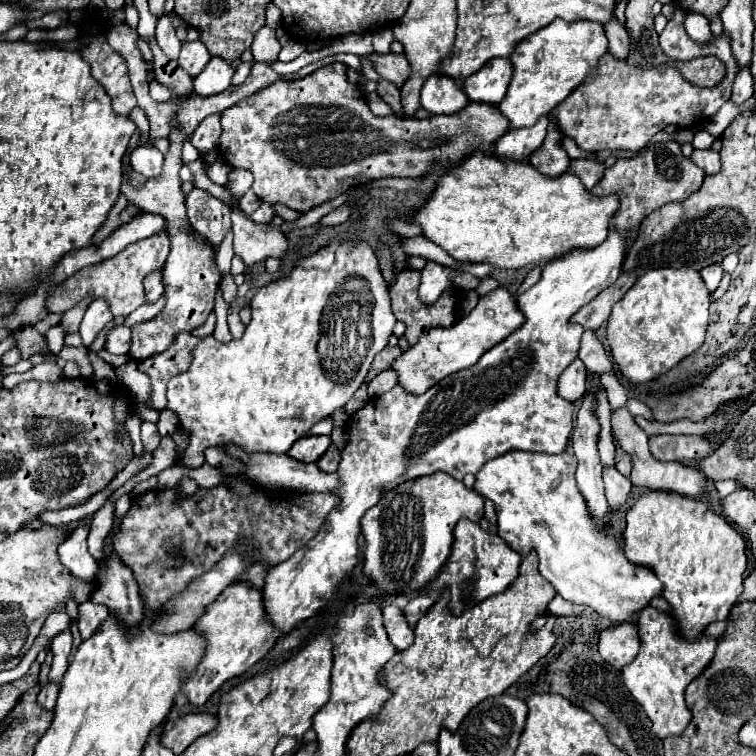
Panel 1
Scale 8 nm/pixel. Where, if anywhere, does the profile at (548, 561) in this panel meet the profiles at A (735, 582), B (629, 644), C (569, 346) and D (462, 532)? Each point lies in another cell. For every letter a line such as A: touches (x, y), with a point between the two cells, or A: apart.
A: touches (643, 565)
B: touches (619, 622)
C: touches (520, 449)
D: touches (507, 543)

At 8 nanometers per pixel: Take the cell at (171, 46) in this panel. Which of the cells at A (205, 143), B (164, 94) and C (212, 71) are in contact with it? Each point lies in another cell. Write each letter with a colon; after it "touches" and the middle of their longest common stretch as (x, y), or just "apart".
A: apart
B: apart
C: apart

